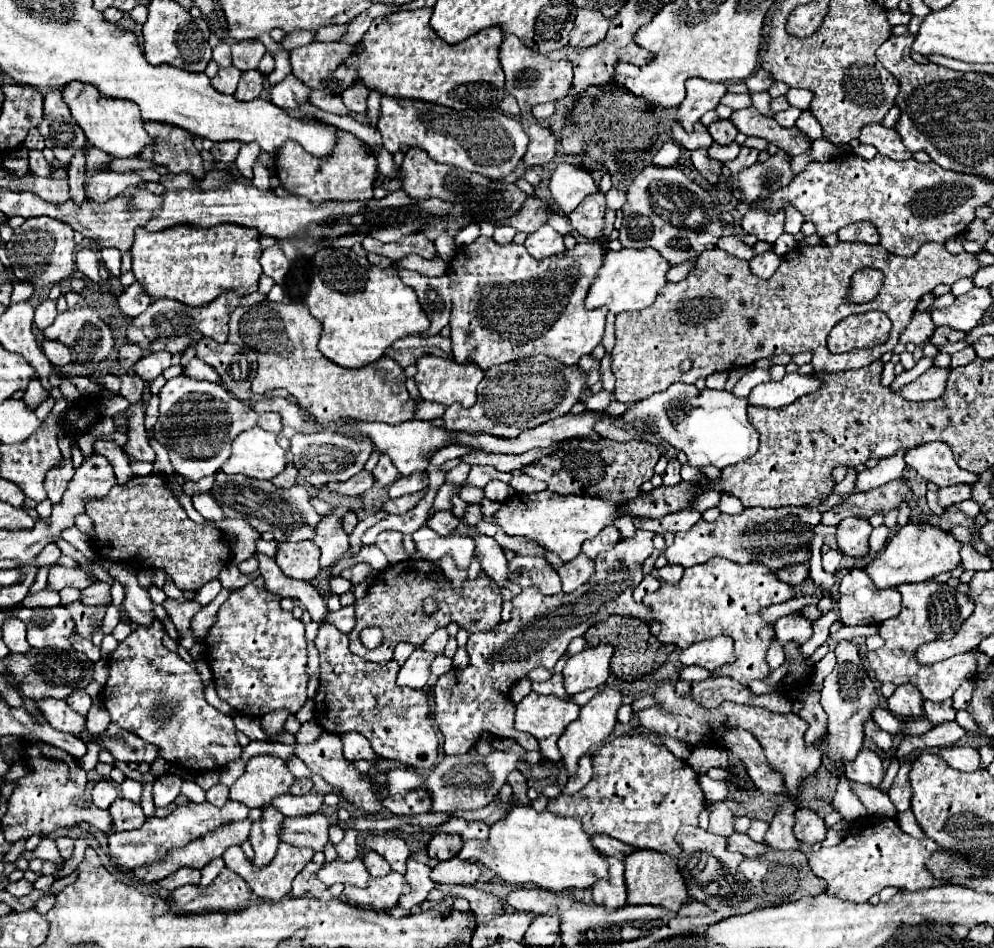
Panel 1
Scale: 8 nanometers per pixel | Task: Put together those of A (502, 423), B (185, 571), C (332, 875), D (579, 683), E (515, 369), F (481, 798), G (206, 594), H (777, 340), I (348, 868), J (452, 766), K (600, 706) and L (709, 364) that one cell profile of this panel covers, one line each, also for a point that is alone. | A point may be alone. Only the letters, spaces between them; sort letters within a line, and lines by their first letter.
A E
B
C I
D
F J
G
H L
K

